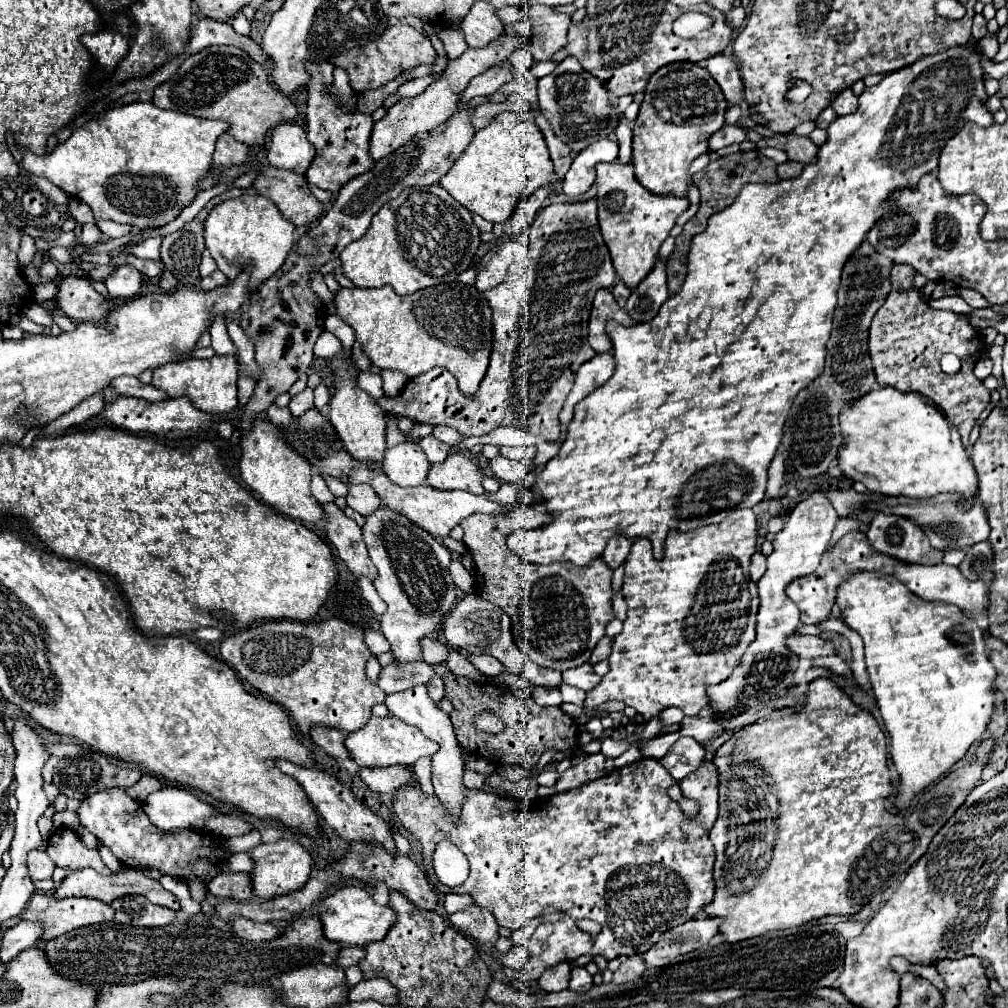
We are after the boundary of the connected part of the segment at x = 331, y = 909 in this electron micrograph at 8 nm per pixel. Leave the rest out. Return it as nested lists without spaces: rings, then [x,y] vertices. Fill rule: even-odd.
[[[346,886],[346,888],[338,888],[334,894],[322,900],[320,920],[322,920],[324,938],[338,942],[342,946],[366,946],[370,942],[382,940],[388,934],[388,930],[396,920],[396,914],[388,906],[378,906],[372,900],[370,892],[366,892],[364,888]]]

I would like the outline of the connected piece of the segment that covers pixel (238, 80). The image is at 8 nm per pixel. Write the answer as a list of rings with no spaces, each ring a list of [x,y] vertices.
[[[210,46],[188,56],[178,72],[154,90],[152,102],[158,108],[224,120],[232,124],[230,134],[248,146],[262,146],[264,136],[272,126],[294,120],[298,114],[296,104],[268,78],[264,66],[234,46]]]

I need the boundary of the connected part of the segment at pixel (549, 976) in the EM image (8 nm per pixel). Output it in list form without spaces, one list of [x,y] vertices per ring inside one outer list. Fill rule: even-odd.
[[[562,962],[562,964],[556,964],[556,966],[548,968],[540,976],[538,986],[544,992],[562,992],[562,990],[568,988],[568,982],[570,982],[570,964]]]

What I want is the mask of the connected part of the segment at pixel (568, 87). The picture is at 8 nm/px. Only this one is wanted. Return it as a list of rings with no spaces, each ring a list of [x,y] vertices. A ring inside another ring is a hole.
[[[572,56],[560,62],[550,76],[538,80],[538,100],[542,114],[554,126],[556,136],[568,144],[572,152],[586,150],[592,142],[610,136],[620,122],[618,112],[610,104],[610,92],[604,90],[600,80],[588,74]]]

